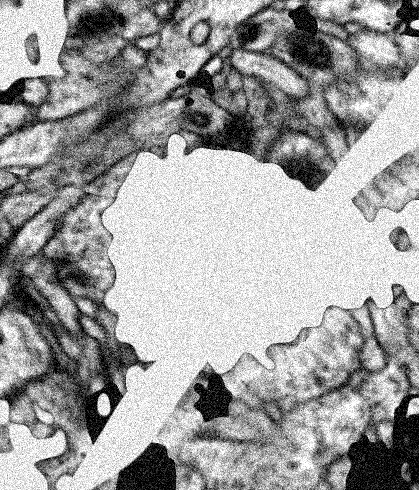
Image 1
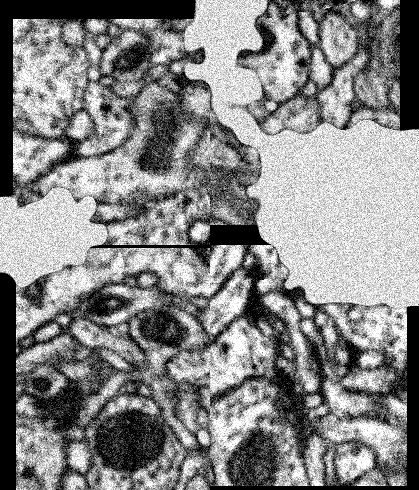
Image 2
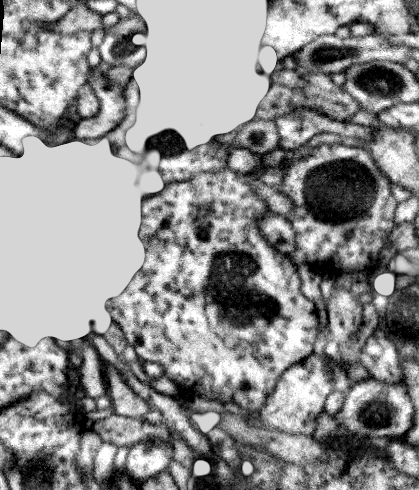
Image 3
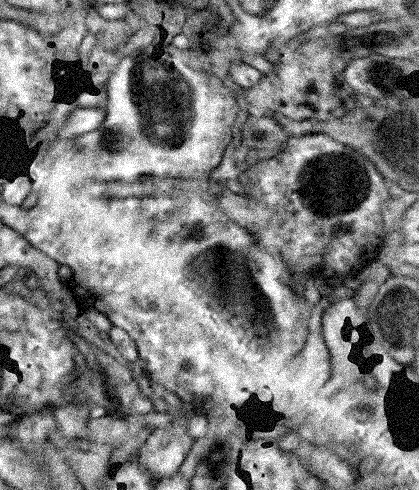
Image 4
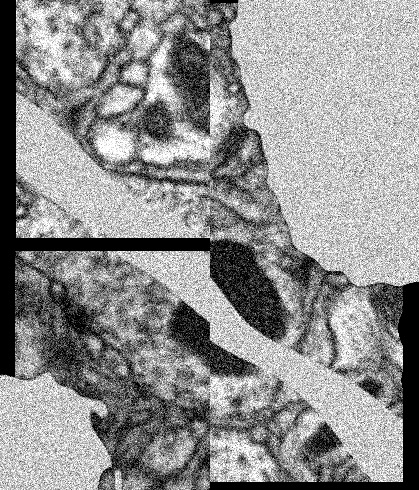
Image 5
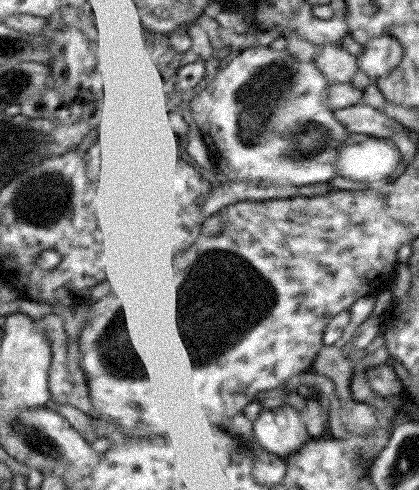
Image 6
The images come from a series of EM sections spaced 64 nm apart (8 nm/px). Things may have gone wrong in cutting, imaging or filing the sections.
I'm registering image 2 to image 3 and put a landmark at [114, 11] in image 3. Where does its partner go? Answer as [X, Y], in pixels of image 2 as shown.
[112, 31]

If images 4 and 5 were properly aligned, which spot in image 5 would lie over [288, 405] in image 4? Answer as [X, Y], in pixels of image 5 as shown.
[255, 401]

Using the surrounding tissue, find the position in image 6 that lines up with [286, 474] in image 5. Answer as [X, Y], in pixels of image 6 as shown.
[82, 479]

